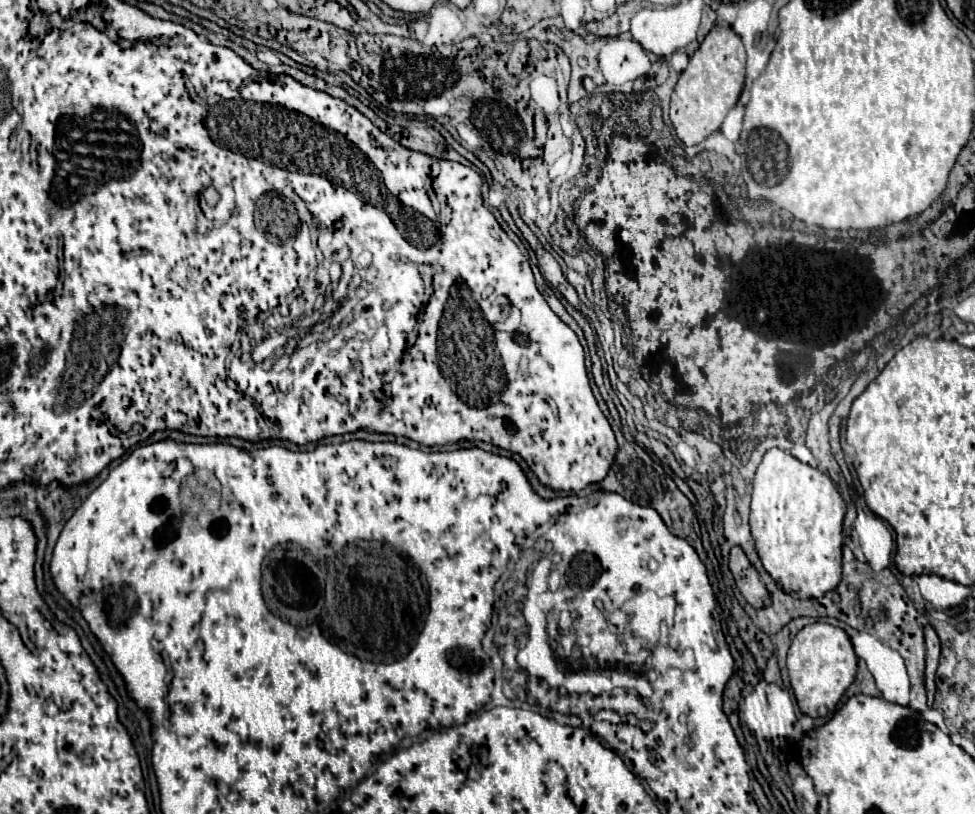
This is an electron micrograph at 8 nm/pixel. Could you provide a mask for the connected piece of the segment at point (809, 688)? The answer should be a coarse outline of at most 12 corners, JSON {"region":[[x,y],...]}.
{"region":[[804,626],[788,650],[800,712],[834,712],[858,658],[842,628]]}

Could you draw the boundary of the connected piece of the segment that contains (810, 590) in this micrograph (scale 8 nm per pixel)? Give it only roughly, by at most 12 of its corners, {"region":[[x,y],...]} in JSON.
{"region":[[764,454],[750,528],[784,592],[842,576],[846,504],[792,454]]}

